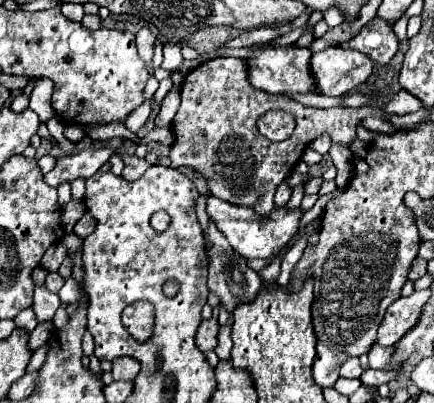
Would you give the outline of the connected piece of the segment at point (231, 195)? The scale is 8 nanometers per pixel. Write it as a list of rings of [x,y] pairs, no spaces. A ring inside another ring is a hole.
[[[211,59],[189,71],[181,83],[181,107],[173,119],[177,143],[171,147],[169,167],[187,165],[199,171],[207,179],[211,195],[233,205],[251,207],[257,215],[267,217],[275,209],[275,189],[295,169],[303,151],[315,137],[327,133],[333,137],[333,143],[349,147],[355,137],[357,121],[371,115],[385,119],[381,113],[381,109],[373,107],[317,109],[295,103],[283,95],[269,95],[249,85],[245,59]],[[269,109],[281,109],[295,115],[297,127],[289,139],[273,143],[259,135],[255,123]]]

